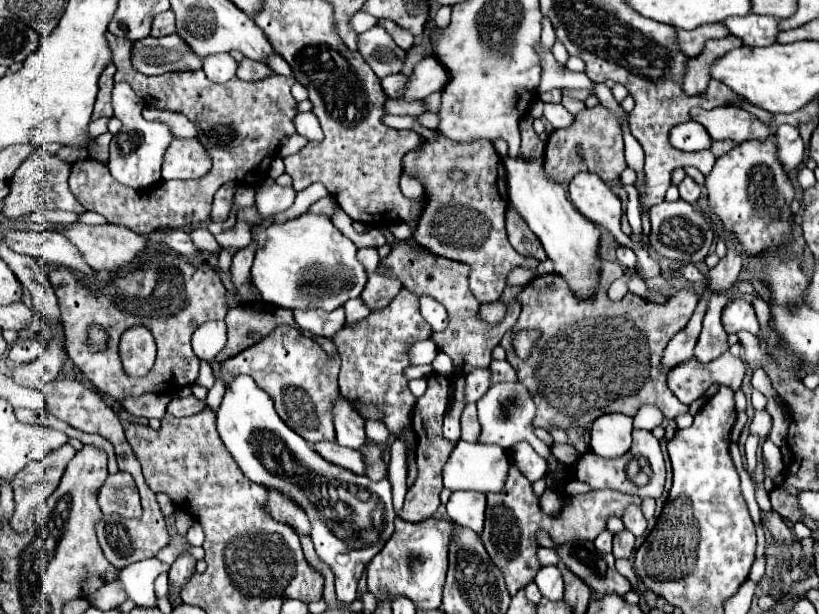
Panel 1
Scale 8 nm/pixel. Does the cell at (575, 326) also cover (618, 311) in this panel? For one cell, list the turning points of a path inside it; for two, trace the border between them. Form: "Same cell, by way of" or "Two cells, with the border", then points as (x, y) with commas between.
Same cell, by way of (595, 313)

